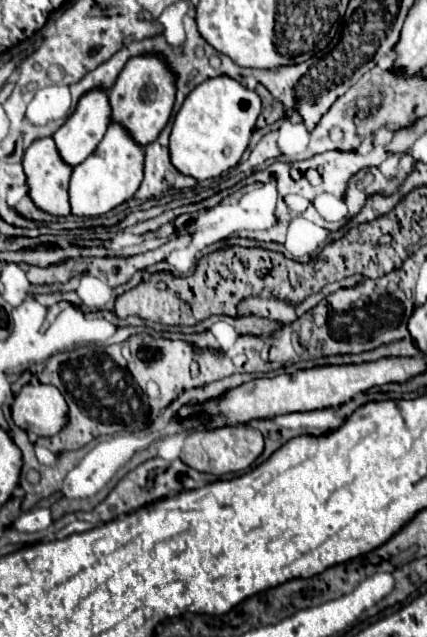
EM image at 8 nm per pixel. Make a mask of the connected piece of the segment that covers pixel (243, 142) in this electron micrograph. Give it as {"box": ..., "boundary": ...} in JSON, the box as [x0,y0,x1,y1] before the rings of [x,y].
{"box":[170,77,260,181],"boundary":[[[214,77],[200,83],[178,111],[170,133],[170,161],[182,175],[206,181],[232,169],[248,147],[260,115],[260,97],[230,77]]]}

